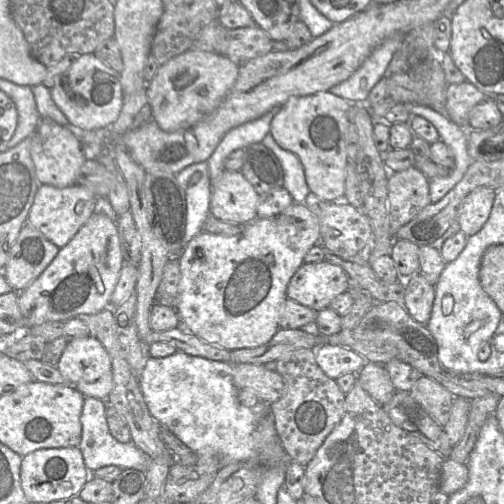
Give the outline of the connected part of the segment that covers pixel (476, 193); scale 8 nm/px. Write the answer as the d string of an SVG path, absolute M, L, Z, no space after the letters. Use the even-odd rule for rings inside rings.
M479 186L463 200L456 221L467 237L476 234L487 221L495 198L491 188Z

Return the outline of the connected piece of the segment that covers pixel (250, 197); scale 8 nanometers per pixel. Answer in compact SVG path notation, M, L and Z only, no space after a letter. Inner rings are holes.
M225 169L212 184L210 215L227 223L249 223L257 218L258 198L240 171Z

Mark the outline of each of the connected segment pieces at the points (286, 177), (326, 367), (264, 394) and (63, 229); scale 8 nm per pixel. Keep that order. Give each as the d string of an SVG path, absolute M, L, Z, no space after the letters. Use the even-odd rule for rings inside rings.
M271 134L265 135L261 143L271 150L279 160L283 170L283 188L295 203L304 203L310 190L306 184L304 168L299 158L292 152L282 149Z
M329 344L316 349L315 360L324 374L334 380L348 373L357 374L367 362L351 349Z
M258 364L233 365L232 380L238 390L249 389L269 405L281 397L284 387L277 371L267 370L264 365Z
M76 183L64 188L39 184L26 223L40 231L58 248L62 248L95 212L97 198L88 188Z

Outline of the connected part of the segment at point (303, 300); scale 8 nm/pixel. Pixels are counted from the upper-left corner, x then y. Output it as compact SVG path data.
M326 260L303 263L291 277L286 296L319 312L347 291L348 279L341 267Z

